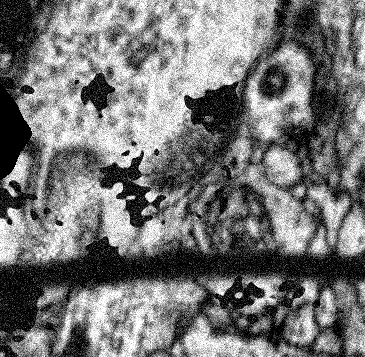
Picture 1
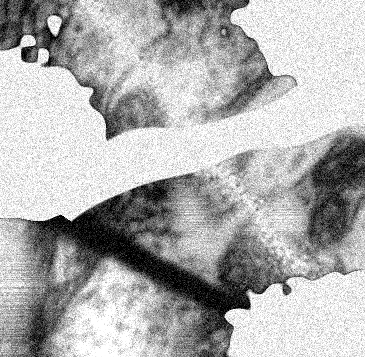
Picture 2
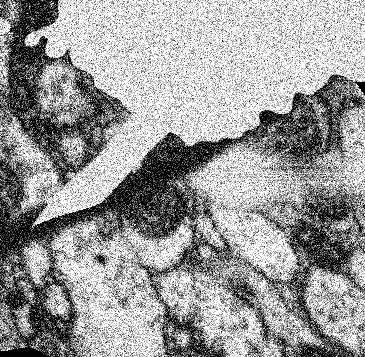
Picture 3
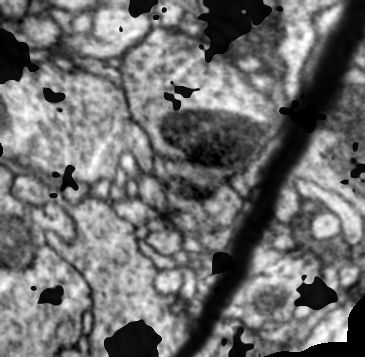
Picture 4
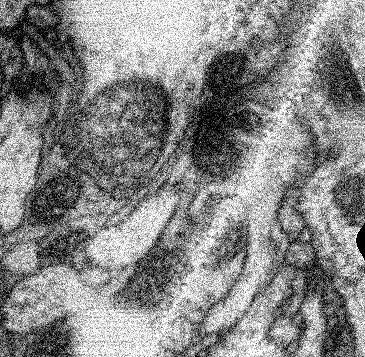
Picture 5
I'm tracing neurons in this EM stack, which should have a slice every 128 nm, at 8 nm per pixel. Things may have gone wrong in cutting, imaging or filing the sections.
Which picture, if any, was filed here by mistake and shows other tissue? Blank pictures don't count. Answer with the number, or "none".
4

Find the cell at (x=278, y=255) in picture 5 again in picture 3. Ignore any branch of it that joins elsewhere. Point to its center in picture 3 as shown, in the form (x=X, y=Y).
(x=74, y=144)

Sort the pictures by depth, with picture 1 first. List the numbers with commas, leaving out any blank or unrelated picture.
1, 2, 3, 5

